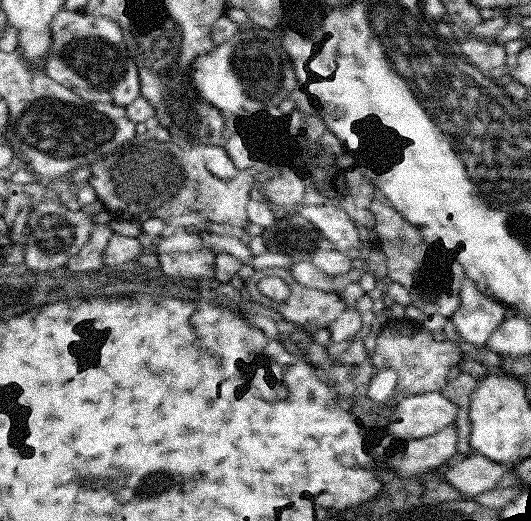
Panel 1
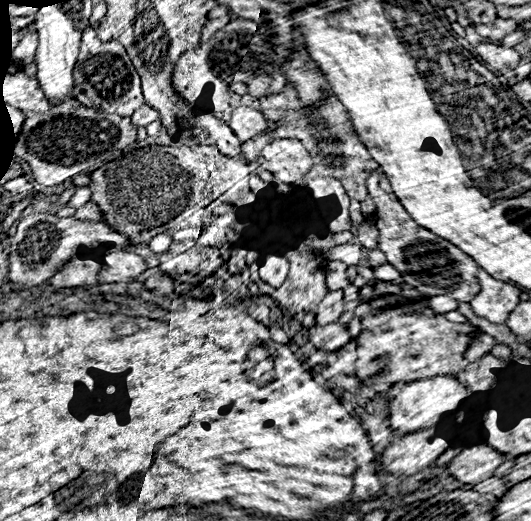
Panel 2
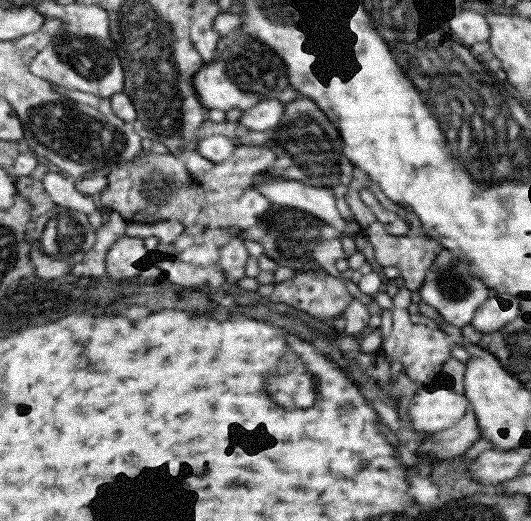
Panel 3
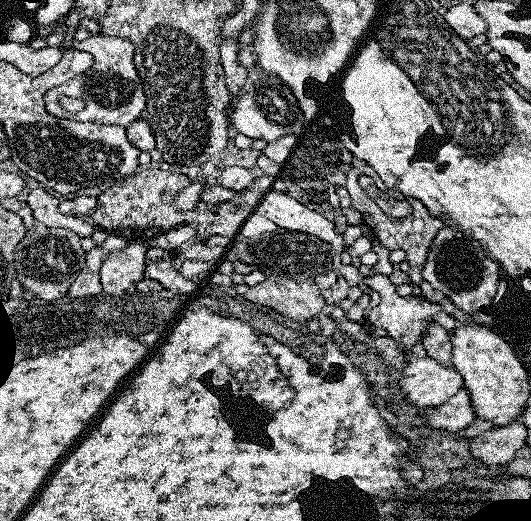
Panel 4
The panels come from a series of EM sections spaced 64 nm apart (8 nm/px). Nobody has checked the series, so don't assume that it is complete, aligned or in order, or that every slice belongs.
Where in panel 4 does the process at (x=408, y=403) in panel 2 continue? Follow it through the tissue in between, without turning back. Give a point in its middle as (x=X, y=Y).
(x=426, y=383)

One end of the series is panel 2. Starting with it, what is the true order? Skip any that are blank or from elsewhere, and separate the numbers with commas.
2, 1, 3, 4

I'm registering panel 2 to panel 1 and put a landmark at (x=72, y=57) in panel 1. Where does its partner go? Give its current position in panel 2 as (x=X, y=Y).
(x=87, y=73)

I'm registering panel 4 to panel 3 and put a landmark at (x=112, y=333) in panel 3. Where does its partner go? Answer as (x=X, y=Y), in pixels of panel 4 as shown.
(x=119, y=350)

